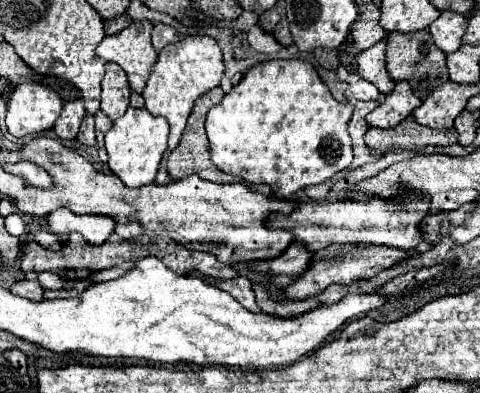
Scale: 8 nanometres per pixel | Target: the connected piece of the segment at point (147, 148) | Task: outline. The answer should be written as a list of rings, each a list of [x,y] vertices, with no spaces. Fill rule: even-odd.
[[[129,107],[123,117],[113,121],[113,127],[105,133],[105,147],[109,155],[109,169],[119,175],[127,187],[143,187],[155,181],[163,151],[167,149],[169,125],[161,117],[153,117],[147,109]]]

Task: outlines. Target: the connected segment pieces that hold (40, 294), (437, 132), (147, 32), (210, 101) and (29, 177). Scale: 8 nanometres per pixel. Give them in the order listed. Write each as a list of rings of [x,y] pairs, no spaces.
[[[17,281],[11,285],[11,291],[19,297],[25,297],[29,301],[43,301],[45,299],[45,289],[39,281]]]
[[[413,115],[401,121],[397,127],[391,129],[377,129],[369,127],[365,133],[365,143],[369,149],[379,149],[383,153],[397,151],[397,149],[423,149],[427,145],[453,145],[457,143],[455,129],[431,129],[421,127]]]
[[[133,21],[121,33],[105,37],[97,47],[97,55],[101,59],[121,65],[129,77],[129,87],[135,93],[143,93],[157,61],[157,53],[151,45],[151,29],[153,25],[149,21]]]
[[[215,87],[211,91],[207,91],[205,95],[201,95],[197,101],[195,101],[195,107],[189,115],[189,121],[187,121],[187,127],[183,131],[183,137],[181,137],[181,143],[177,145],[177,149],[169,155],[167,159],[167,171],[173,179],[183,179],[187,175],[199,175],[201,179],[209,179],[209,181],[215,181],[215,183],[235,183],[237,179],[233,175],[227,175],[223,173],[221,169],[217,169],[211,161],[211,155],[209,155],[209,141],[207,141],[207,133],[205,133],[205,115],[211,107],[219,105],[221,99],[223,99],[223,91],[221,87]]]
[[[19,161],[13,165],[7,165],[7,173],[13,173],[13,175],[25,179],[25,183],[35,189],[51,189],[53,187],[51,175],[31,161]]]

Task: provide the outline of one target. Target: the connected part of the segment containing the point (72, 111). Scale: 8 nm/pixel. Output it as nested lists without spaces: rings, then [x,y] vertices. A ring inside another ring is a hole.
[[[75,99],[65,103],[59,119],[53,125],[53,131],[57,133],[59,139],[75,139],[79,133],[79,125],[81,119],[85,117],[85,107],[83,107],[83,99]]]

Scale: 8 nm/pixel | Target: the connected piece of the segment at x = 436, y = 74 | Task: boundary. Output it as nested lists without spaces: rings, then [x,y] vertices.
[[[429,31],[389,33],[387,37],[387,71],[393,81],[407,81],[419,99],[425,99],[437,85],[449,79],[445,67],[445,53],[433,43]]]

